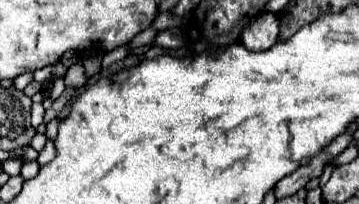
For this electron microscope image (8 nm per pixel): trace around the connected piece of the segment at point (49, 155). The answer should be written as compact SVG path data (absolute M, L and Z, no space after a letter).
M47 141L43 150L39 153L37 162L43 166L54 159L56 155L56 148L54 147L54 141Z

